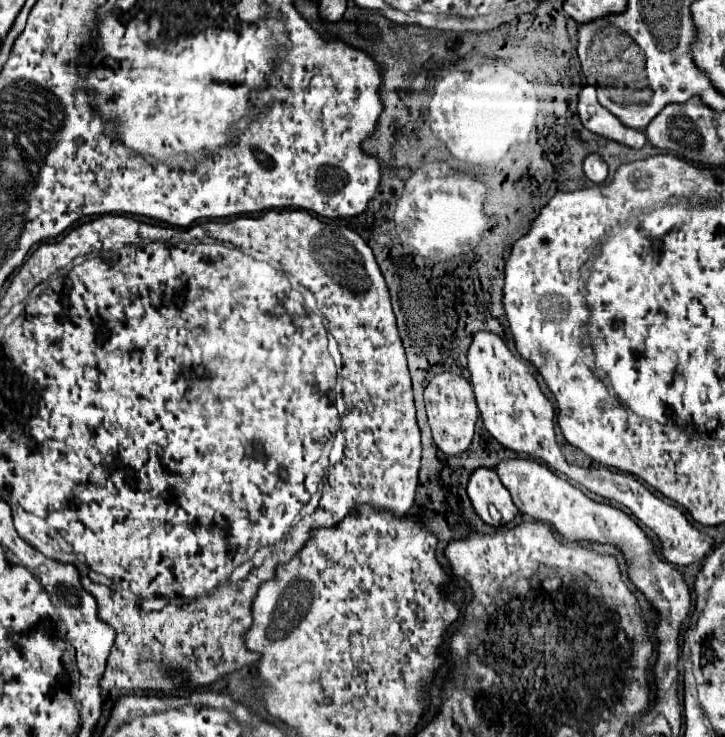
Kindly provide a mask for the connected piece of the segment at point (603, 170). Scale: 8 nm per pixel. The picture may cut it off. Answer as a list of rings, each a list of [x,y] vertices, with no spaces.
[[[589,154],[589,156],[585,158],[583,168],[585,168],[585,176],[587,176],[591,182],[595,182],[595,184],[605,182],[605,178],[607,178],[607,164],[601,160],[599,154]]]

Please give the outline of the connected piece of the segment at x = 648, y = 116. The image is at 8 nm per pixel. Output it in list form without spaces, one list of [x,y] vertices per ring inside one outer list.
[[[601,96],[601,106],[605,106],[613,116],[617,116],[623,126],[629,126],[629,128],[635,128],[635,130],[641,130],[645,132],[647,130],[647,124],[665,108],[665,104],[661,104],[661,100],[653,100],[651,104],[629,104],[629,106],[619,106],[619,104],[613,104],[611,100],[607,100],[605,96]]]

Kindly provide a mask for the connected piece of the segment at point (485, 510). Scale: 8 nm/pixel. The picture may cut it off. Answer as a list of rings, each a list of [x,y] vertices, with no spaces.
[[[477,468],[471,474],[469,486],[467,486],[467,494],[473,502],[475,512],[479,514],[479,518],[489,524],[489,526],[499,526],[491,514],[489,514],[489,506],[497,508],[497,512],[501,514],[501,524],[509,524],[517,514],[517,506],[513,504],[507,488],[501,484],[499,476],[495,474],[495,470],[489,468]]]

